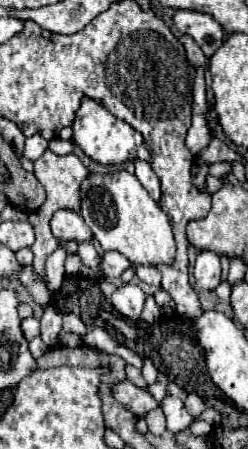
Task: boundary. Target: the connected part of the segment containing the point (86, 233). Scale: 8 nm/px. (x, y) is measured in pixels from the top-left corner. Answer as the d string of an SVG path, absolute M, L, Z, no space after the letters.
M58 210L52 216L52 234L58 240L74 240L74 242L90 242L94 238L92 230L74 210Z

